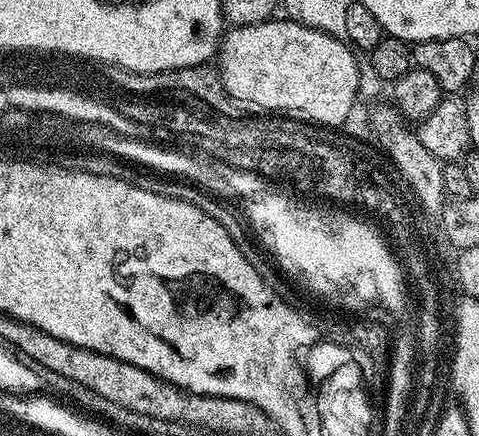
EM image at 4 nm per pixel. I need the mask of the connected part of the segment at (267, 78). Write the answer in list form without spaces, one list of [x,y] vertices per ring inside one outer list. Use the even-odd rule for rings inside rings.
[[[273,17],[264,23],[232,27],[220,41],[218,70],[226,93],[230,93],[230,97],[238,97],[238,101],[254,101],[254,105],[258,105],[264,113],[295,113],[301,120],[313,125],[340,129],[347,121],[352,106],[358,103],[356,90],[360,63],[355,57],[347,42],[318,29],[304,27],[290,18]]]

